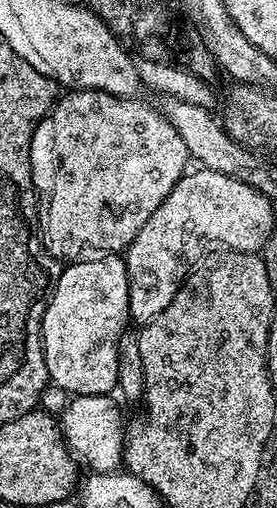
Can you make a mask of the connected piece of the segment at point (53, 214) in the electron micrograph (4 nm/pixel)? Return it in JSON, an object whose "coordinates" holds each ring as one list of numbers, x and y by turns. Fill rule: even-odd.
{"coordinates":[[72,90,64,93,64,95,64,98,62,95,51,107,50,114,39,121,33,132,33,140,31,141,31,185,37,195,39,232,43,240,43,246,51,253,52,258,70,264,80,261,88,252,126,251,128,244,137,236,137,232,141,232,141,228,145,228,145,220,149,220,149,216,153,216,153,212,157,212,157,208,161,208,161,204,169,196,169,192,183,177,188,169,189,155,185,148,185,140,181,140,181,136,177,136,177,128,173,128,173,124,169,124,158,109,150,110,145,103,138,102,140,100,138,97,118,98,100,90]]}

